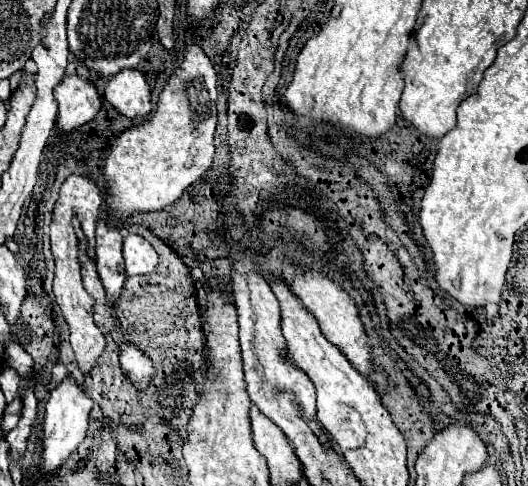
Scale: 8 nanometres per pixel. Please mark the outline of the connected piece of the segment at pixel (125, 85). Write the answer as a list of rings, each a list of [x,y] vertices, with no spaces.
[[[121,69],[105,87],[105,99],[125,117],[145,117],[151,111],[151,95],[145,77],[135,69]]]

